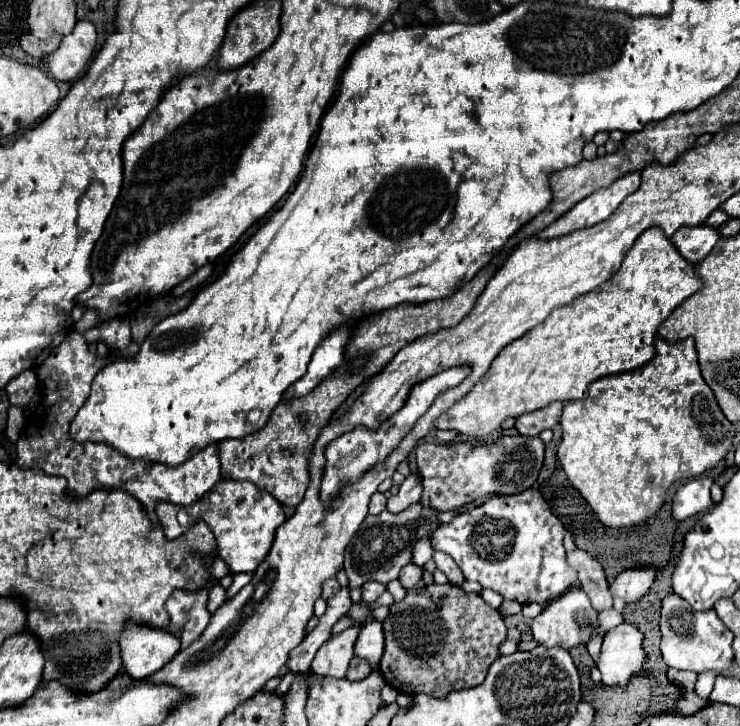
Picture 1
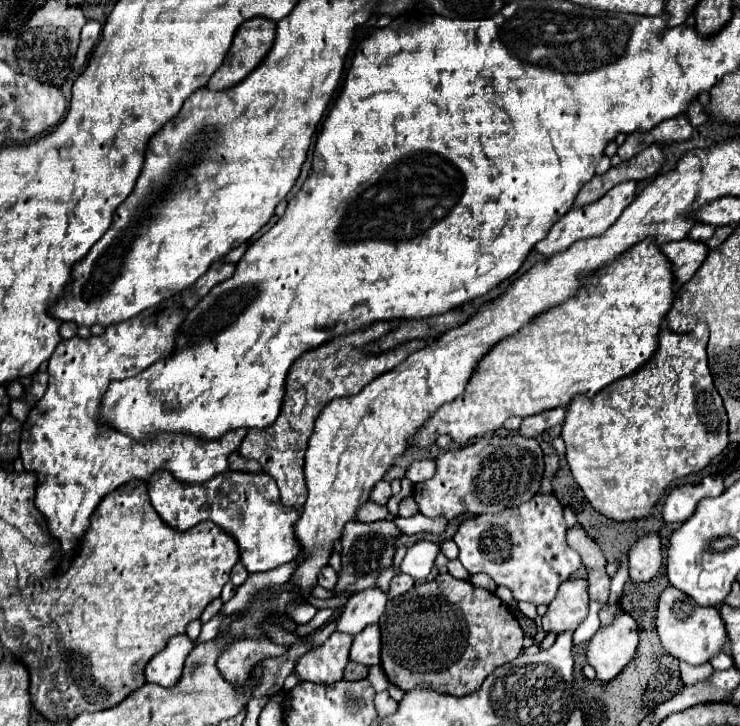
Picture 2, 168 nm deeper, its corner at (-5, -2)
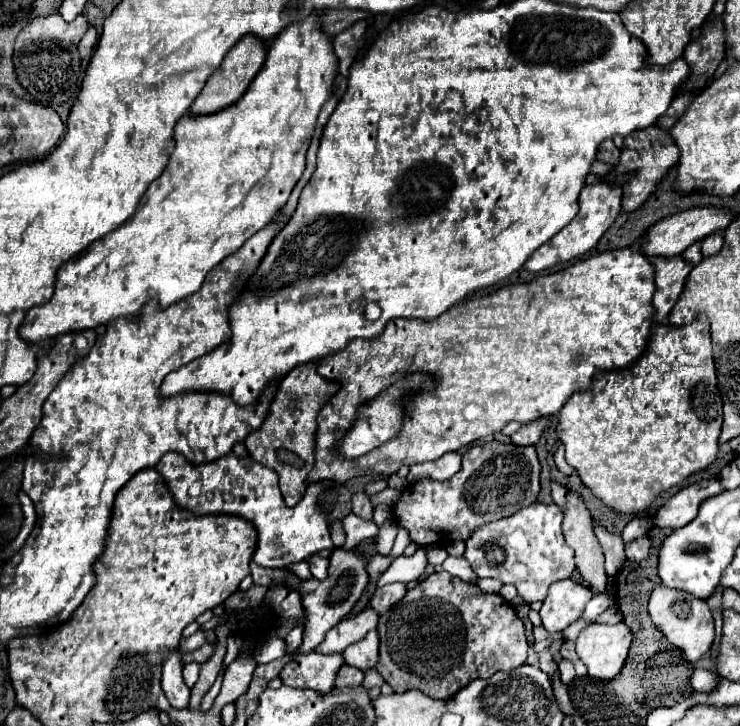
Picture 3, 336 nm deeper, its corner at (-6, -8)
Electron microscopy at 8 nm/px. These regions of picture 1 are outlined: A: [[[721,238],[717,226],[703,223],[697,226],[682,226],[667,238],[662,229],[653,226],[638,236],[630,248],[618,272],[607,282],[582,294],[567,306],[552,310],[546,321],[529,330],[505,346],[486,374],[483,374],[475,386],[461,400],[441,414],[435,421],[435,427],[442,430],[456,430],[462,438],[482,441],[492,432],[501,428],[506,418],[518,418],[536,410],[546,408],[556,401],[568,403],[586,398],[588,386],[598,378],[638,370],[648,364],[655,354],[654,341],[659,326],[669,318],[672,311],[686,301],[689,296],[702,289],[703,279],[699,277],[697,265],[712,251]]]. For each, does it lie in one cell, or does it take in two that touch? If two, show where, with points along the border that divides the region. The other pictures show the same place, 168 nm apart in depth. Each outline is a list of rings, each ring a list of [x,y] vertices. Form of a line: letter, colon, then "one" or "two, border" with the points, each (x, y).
A: two, border (671, 238), (677, 251), (696, 265)

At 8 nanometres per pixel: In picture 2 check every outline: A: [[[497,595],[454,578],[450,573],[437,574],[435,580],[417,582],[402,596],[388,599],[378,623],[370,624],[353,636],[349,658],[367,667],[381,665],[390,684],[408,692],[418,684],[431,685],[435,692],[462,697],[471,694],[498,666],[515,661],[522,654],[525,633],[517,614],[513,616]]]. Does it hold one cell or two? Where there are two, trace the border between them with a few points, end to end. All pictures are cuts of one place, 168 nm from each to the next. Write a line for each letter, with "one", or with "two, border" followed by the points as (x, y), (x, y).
A: two, border (378, 623), (380, 644), (380, 664)

